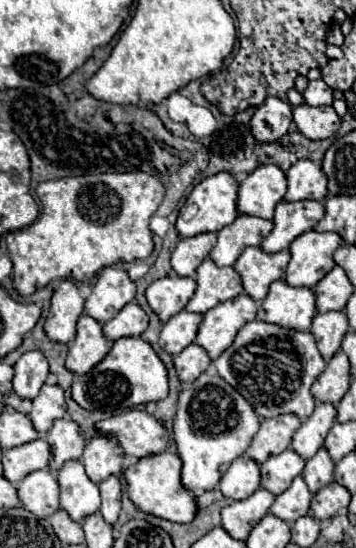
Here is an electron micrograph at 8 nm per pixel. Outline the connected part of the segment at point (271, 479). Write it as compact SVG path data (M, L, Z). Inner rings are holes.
M286 449L284 453L270 457L266 463L260 465L262 487L272 491L274 495L280 495L290 487L292 479L302 473L304 465L306 461L294 449Z

